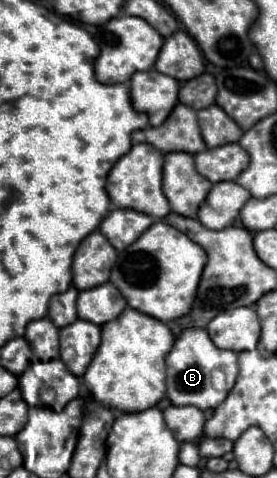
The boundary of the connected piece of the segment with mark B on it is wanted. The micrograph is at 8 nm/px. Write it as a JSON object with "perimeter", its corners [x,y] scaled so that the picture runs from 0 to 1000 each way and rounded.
{"perimeter":[[[711,682],[668,686],[653,695],[653,703],[632,711],[625,732],[603,741],[596,757],[603,757],[603,833],[617,837],[617,845],[632,845],[632,849],[675,849],[675,845],[690,845],[690,849],[711,849],[726,858],[783,854],[812,837],[812,828],[819,828],[834,812],[841,812],[856,778],[863,778],[856,774],[856,736],[783,728],[762,715],[747,690],[740,686],[711,690]]]}

